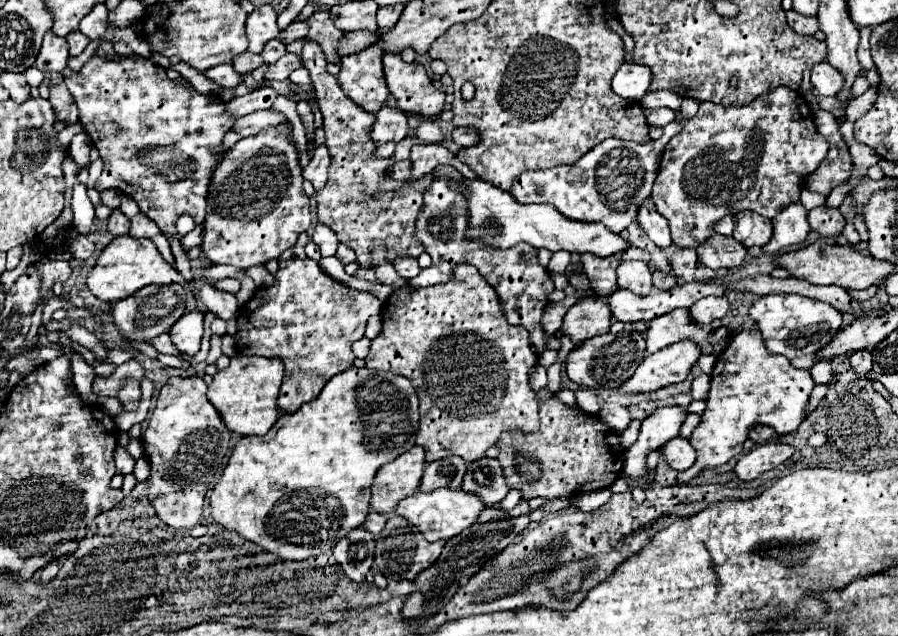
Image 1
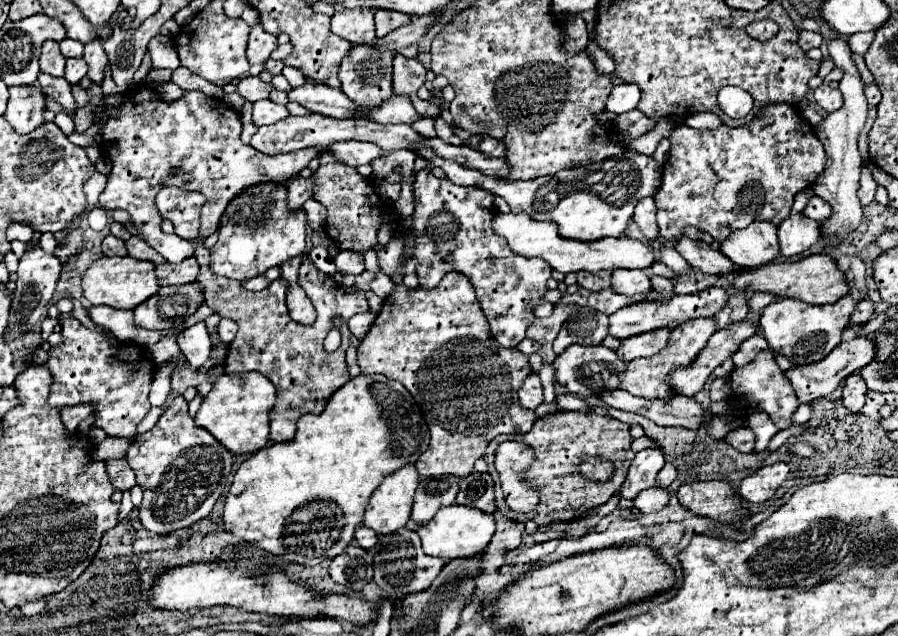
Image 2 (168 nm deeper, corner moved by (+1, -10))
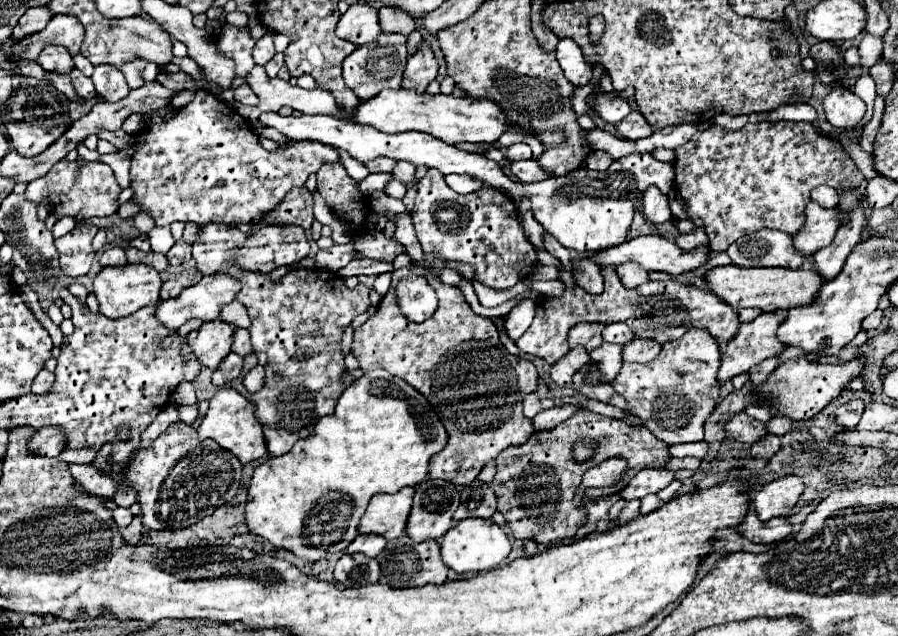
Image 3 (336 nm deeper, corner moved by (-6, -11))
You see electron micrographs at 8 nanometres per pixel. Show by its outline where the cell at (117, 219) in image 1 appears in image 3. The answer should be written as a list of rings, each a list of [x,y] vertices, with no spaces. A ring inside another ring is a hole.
[[[113,245],[109,247],[107,251],[103,251],[99,263],[101,267],[107,267],[107,265],[125,265],[127,257],[125,257],[125,249],[121,245]]]

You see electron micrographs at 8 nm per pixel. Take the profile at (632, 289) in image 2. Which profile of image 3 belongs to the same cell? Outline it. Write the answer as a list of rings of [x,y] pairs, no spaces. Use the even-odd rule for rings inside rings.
[[[619,265],[615,271],[617,271],[621,283],[627,289],[635,289],[635,287],[639,287],[639,285],[643,285],[643,283],[649,281],[647,271],[639,269],[639,265]]]

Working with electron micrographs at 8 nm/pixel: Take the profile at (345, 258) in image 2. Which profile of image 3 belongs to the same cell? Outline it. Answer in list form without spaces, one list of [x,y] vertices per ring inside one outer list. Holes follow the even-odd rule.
[[[353,259],[347,267],[339,271],[341,277],[351,277],[351,275],[381,275],[393,269],[393,263],[381,263],[381,261],[371,261],[371,259]]]

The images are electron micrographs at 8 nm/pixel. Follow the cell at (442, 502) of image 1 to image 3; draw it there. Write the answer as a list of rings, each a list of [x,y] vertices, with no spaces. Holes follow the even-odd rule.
[[[461,519],[461,521],[457,521],[457,525],[443,535],[439,547],[441,547],[443,563],[457,573],[489,571],[495,565],[499,565],[511,551],[511,543],[509,543],[507,535],[491,519]]]

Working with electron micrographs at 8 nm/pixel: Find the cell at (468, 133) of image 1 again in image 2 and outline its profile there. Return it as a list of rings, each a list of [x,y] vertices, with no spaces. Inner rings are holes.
[[[484,138],[480,144],[478,144],[478,150],[488,154],[488,156],[504,156],[504,144],[500,144],[500,140],[496,138]]]

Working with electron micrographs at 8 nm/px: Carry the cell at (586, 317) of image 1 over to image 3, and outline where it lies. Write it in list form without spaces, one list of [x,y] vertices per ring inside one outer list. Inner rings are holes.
[[[577,323],[571,331],[569,331],[569,347],[577,347],[583,345],[587,351],[597,349],[603,343],[603,323]]]

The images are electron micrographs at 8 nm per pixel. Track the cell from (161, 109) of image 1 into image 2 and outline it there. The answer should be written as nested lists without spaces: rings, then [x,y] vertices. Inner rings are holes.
[[[186,92],[172,104],[154,94],[152,100],[134,106],[132,112],[128,106],[120,106],[118,116],[110,118],[100,130],[102,148],[112,160],[112,174],[108,176],[108,186],[100,196],[100,206],[104,210],[126,210],[132,216],[136,230],[166,262],[182,262],[194,254],[194,248],[204,238],[218,230],[224,208],[246,188],[266,182],[288,182],[322,152],[336,154],[336,158],[348,166],[370,164],[382,154],[382,148],[370,142],[336,142],[324,150],[304,148],[300,152],[266,156],[252,146],[242,144],[242,122],[238,116],[240,114],[222,98],[210,98],[202,92]],[[164,186],[196,190],[206,196],[206,204],[202,206],[202,230],[196,240],[188,242],[176,234],[162,232],[162,216],[158,214],[154,200]]]

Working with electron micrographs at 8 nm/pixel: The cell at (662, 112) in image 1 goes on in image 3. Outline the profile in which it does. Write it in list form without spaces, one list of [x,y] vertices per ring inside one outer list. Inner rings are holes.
[[[633,109],[623,121],[617,123],[617,133],[625,139],[641,139],[641,137],[649,137],[653,129],[647,123],[647,119],[637,109]]]

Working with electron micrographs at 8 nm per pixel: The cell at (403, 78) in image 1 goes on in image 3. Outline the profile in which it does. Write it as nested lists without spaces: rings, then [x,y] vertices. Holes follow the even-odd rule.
[[[427,43],[421,45],[421,49],[409,57],[405,73],[403,73],[403,89],[413,89],[417,93],[425,93],[427,85],[437,75],[437,61],[433,57],[433,51]]]

